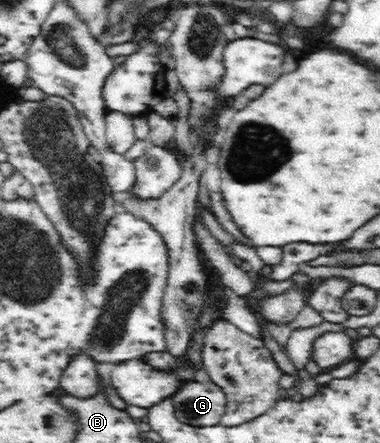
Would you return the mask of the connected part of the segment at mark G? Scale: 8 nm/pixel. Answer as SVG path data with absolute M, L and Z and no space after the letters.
M195 380L182 383L178 391L172 394L170 401L179 422L191 426L219 425L227 406L225 391L213 381L209 381L206 384Z

